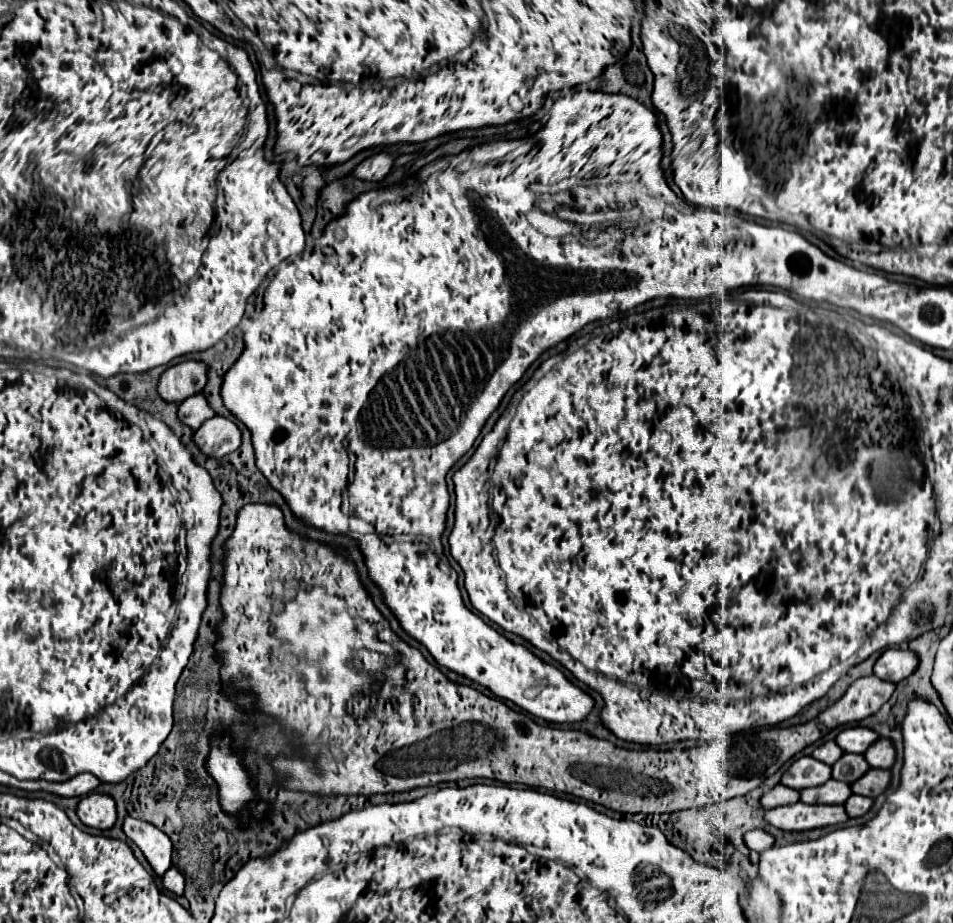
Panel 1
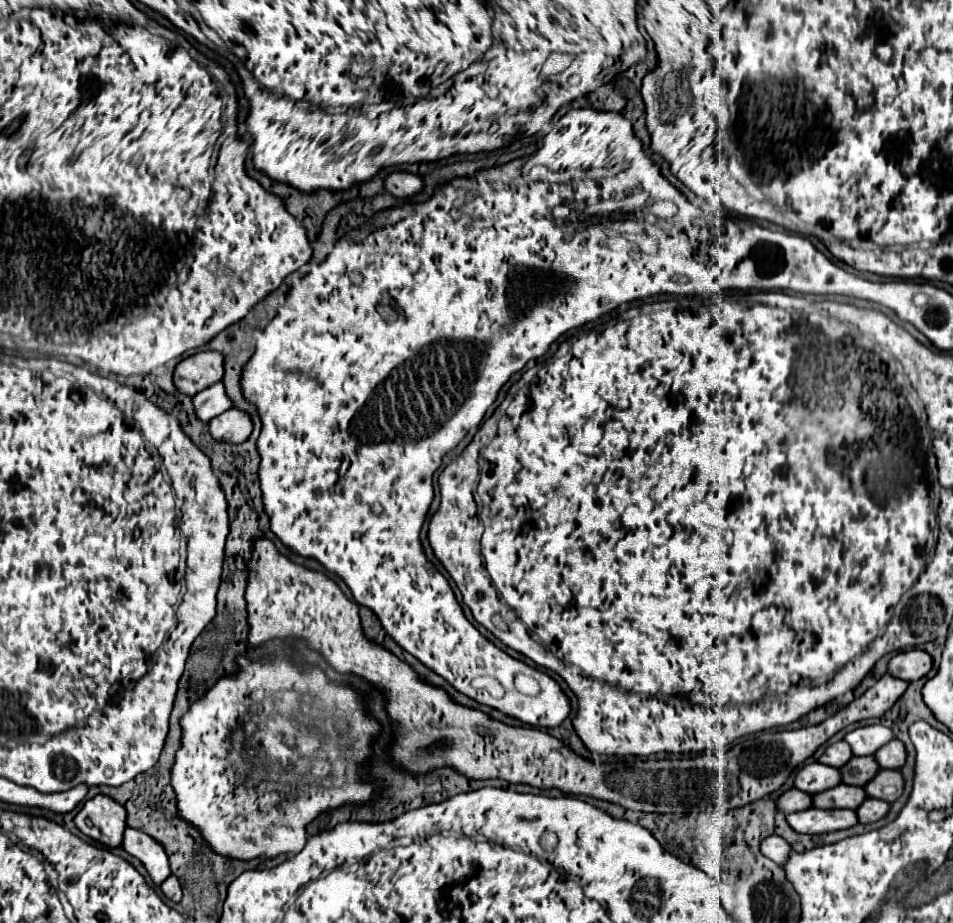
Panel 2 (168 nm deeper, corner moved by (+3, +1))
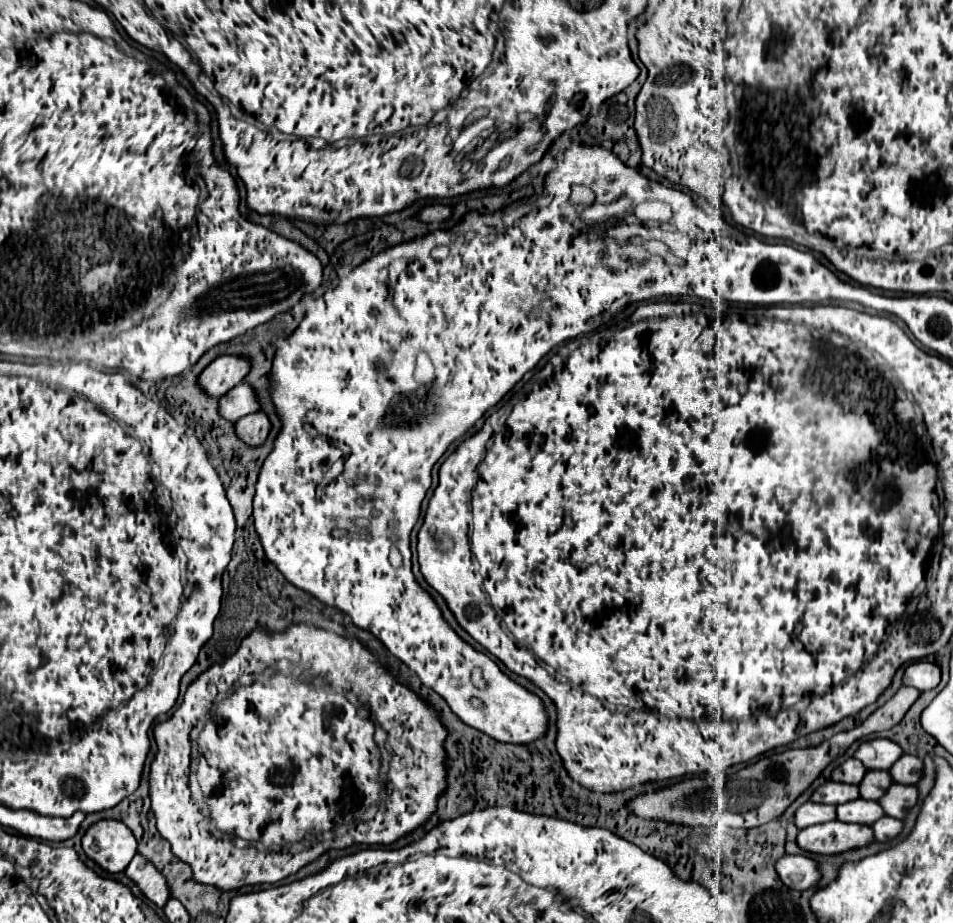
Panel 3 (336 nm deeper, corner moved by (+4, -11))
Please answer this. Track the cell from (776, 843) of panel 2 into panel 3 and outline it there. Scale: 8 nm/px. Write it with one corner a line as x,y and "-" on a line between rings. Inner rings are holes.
785,855
777,861
777,873
781,881
797,891
807,891
819,879
819,863
805,855

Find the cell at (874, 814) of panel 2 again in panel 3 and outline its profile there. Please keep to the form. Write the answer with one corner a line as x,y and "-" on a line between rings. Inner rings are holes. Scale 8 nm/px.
883,817
881,821
873,823
873,831
875,831
875,839
885,843
885,841
891,841
895,839
903,829
903,821
899,819
893,819
893,817

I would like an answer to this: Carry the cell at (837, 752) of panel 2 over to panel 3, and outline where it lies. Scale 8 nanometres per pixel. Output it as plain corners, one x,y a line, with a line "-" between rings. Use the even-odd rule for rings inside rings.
847,759
841,767
837,767
831,775
833,781
839,781
839,783
851,783
851,785
859,785
863,781
867,773
867,767
857,761
857,759

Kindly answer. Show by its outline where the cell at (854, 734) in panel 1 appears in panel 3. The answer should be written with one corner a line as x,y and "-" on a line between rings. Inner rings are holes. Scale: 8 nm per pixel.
871,739
859,745
855,759
865,763
867,769
891,769
893,763
903,755
901,747
889,739

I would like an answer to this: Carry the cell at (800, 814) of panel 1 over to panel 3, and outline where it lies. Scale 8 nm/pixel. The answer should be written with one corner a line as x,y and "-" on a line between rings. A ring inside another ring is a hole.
829,821
801,829
797,835
797,845
809,853
837,855
851,849
867,847
875,841
873,829
867,825
853,825
843,821

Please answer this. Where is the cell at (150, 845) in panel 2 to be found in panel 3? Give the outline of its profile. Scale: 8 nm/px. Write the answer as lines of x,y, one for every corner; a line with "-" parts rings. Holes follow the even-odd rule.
135,855
131,859
131,863
125,869
125,875
131,881
135,881
137,887
141,889
141,893
149,901
153,901
157,907
165,907
165,903
171,899
165,879
161,879
161,875
157,875
157,869
153,867
153,863
145,861
141,855

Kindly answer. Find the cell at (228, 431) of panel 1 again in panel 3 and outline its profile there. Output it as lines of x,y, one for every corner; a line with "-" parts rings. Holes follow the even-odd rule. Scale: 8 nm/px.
257,411
257,413
251,413
243,419
239,419
235,423
235,429
237,429
239,439
243,439
251,447
257,447
267,439
267,435
271,431
271,421
263,411

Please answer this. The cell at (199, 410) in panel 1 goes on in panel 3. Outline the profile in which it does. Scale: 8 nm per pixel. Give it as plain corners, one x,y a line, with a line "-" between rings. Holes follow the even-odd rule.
247,381
239,383
229,393
225,393
219,399
219,403
221,403
221,415
229,421
237,421
237,419
261,409
259,397
257,397
253,385

